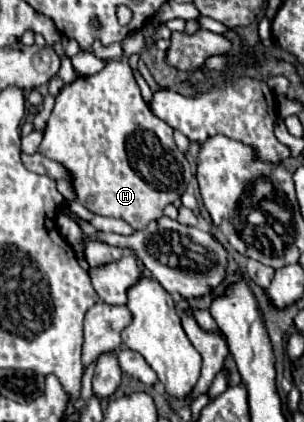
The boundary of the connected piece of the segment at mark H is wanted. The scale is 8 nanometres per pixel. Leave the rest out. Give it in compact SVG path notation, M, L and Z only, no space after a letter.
M142 31L130 33L122 43L124 57L120 61L108 61L100 73L90 77L78 77L58 93L56 105L46 123L44 139L40 143L40 153L48 159L62 163L72 173L72 187L80 203L88 211L104 217L122 219L132 229L144 229L150 221L162 217L162 209L168 203L180 199L192 179L192 169L184 153L176 147L172 139L172 127L162 119L154 117L154 113L150 113L128 65L128 55L136 53L138 49L142 51L144 47Z

